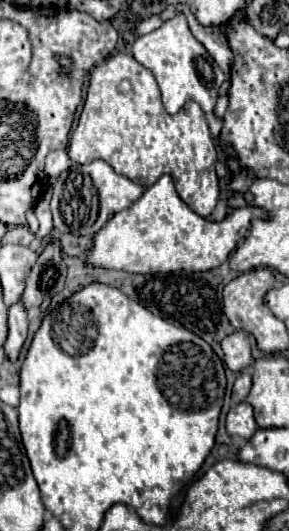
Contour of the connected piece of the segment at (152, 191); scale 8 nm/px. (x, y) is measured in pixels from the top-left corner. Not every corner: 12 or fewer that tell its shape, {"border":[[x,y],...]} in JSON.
{"border":[[164,174],[94,238],[88,262],[134,274],[218,268],[258,206],[208,220]]}

